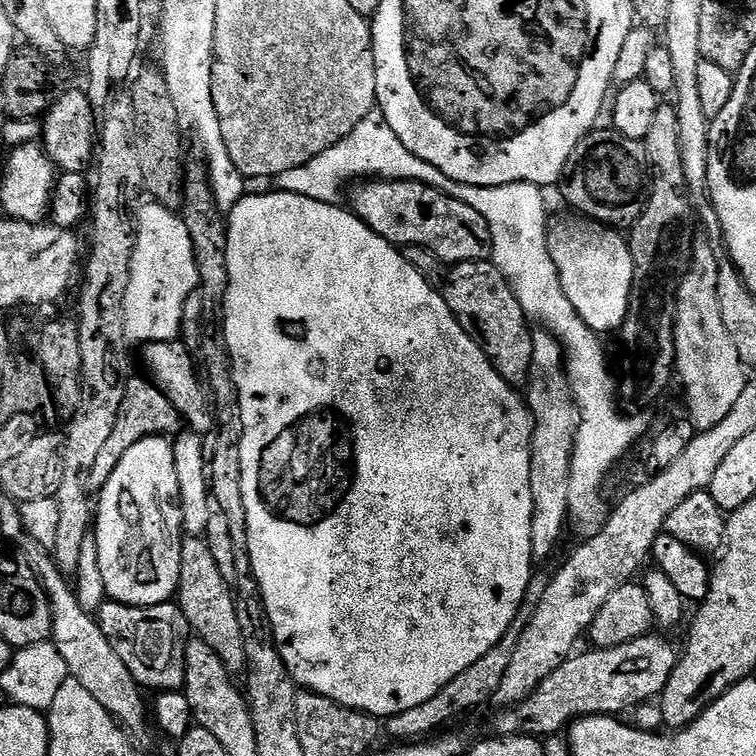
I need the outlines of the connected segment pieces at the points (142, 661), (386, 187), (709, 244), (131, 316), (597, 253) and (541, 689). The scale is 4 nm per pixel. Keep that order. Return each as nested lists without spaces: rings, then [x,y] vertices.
[[[105,602],[99,610],[98,619],[102,634],[106,634],[106,642],[114,646],[114,654],[122,658],[126,670],[130,670],[141,689],[156,688],[157,693],[183,689],[190,629],[180,607],[172,602],[145,608]]]
[[[375,178],[357,183],[352,190],[351,211],[383,240],[397,246],[417,244],[428,248],[448,266],[491,257],[492,235],[486,218],[474,206],[466,206],[466,202],[450,198],[442,190],[413,180]]]
[[[707,238],[693,239],[688,268],[676,291],[674,372],[688,399],[687,415],[700,430],[713,428],[725,420],[730,410],[734,410],[738,398],[742,398],[742,390],[749,382],[749,377],[744,376],[746,366],[722,323],[722,309],[718,307],[718,266],[721,257],[716,256],[712,248],[715,248],[713,241]]]
[[[141,203],[136,213],[136,245],[124,303],[124,334],[137,346],[177,339],[186,298],[200,286],[186,222],[161,203],[147,203]]]
[[[580,214],[560,216],[548,225],[548,249],[550,258],[554,258],[554,266],[558,266],[558,278],[562,282],[562,290],[566,290],[566,298],[570,298],[570,306],[578,310],[582,322],[590,326],[598,334],[615,333],[624,324],[624,316],[628,313],[628,303],[634,282],[634,258],[627,239],[619,236],[619,231],[605,226],[591,218]]]
[[[649,634],[642,638],[634,638],[622,646],[613,648],[593,647],[592,652],[577,651],[569,656],[566,662],[562,662],[558,670],[548,675],[521,704],[501,707],[500,713],[492,720],[493,733],[496,736],[552,738],[563,733],[573,720],[581,716],[624,714],[620,712],[626,711],[627,708],[636,708],[647,700],[655,701],[663,692],[678,659],[675,646],[666,637],[656,635]]]

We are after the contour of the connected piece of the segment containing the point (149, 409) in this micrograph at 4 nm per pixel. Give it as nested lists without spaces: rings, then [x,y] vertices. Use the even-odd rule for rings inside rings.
[[[132,374],[128,377],[120,413],[114,422],[114,430],[110,434],[106,446],[102,446],[102,454],[98,454],[98,458],[94,462],[94,470],[90,470],[89,493],[98,494],[102,491],[110,474],[114,474],[114,466],[118,466],[118,462],[122,462],[122,454],[126,454],[126,450],[130,450],[130,446],[139,443],[146,436],[176,434],[181,431],[182,417],[178,409],[170,402],[170,398],[166,398],[166,394],[162,394],[162,390],[158,390],[158,386],[151,380],[143,375],[140,375],[141,377],[136,375]]]

